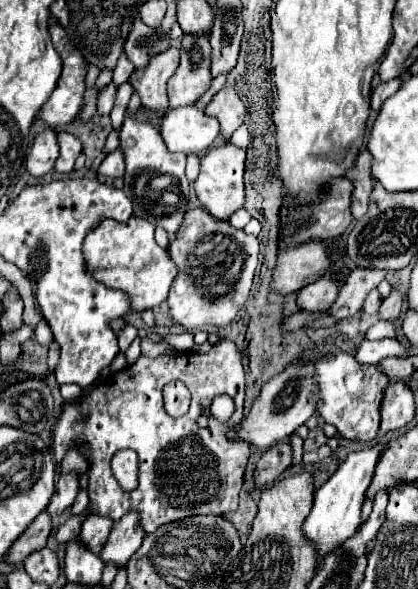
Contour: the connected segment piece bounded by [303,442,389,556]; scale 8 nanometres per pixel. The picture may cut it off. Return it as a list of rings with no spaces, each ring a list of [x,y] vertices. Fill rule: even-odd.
[[[387,442],[365,448],[361,452],[351,452],[335,470],[335,474],[315,492],[315,502],[311,508],[311,514],[303,522],[303,532],[309,540],[317,544],[317,554],[325,556],[329,550],[335,550],[345,538],[353,536],[353,530],[361,524],[361,506],[365,500],[365,492],[371,486],[377,462],[381,454],[387,450]]]

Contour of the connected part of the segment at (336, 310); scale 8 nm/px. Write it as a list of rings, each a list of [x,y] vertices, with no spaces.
[[[355,268],[351,270],[349,278],[345,280],[345,286],[341,288],[341,294],[337,302],[329,308],[329,314],[345,320],[351,318],[357,310],[361,310],[365,296],[377,288],[381,280],[385,280],[387,270],[375,270],[375,268]]]

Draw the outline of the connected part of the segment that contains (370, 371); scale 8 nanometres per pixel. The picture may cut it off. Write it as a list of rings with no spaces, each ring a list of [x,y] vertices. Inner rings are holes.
[[[337,350],[333,358],[321,358],[321,362],[317,362],[317,382],[321,382],[321,402],[317,404],[317,412],[327,424],[333,424],[339,434],[349,440],[371,440],[377,436],[381,424],[381,400],[389,384],[389,378],[379,366],[359,364],[353,354]]]

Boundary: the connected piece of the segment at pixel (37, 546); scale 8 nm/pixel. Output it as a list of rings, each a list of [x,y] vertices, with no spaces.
[[[45,512],[45,514],[39,514],[37,516],[37,522],[33,522],[33,526],[29,526],[29,530],[25,530],[25,536],[21,536],[17,540],[17,546],[13,546],[13,550],[9,550],[9,558],[7,562],[9,564],[15,564],[15,566],[21,566],[23,560],[45,548],[47,546],[47,538],[51,534],[51,516]]]

